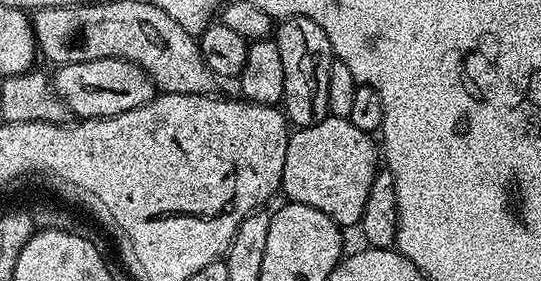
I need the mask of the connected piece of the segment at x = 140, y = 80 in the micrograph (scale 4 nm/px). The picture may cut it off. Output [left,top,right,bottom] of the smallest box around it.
[54,59,154,119]

